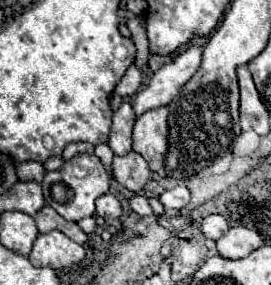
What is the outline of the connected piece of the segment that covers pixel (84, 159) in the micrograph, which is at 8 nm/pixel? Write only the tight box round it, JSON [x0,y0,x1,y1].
[42,154,110,222]

